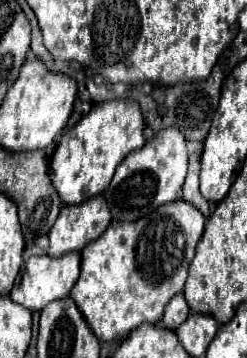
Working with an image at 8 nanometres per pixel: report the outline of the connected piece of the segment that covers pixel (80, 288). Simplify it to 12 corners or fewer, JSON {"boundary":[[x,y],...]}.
{"boundary":[[204,215],[112,221],[70,297],[100,341],[158,323]]}

